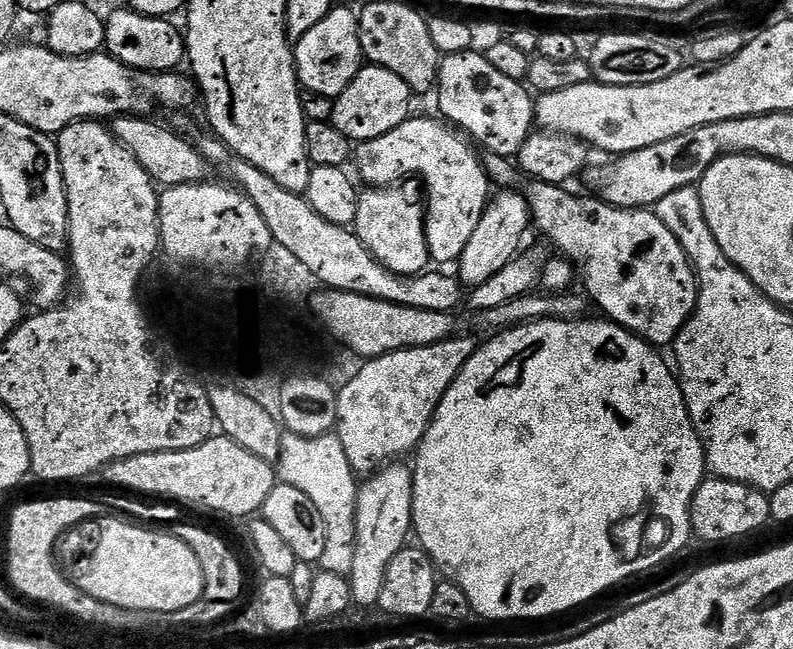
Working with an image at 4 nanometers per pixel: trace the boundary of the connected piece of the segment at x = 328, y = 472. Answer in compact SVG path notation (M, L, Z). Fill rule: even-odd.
M334 434L314 438L281 435L278 480L279 483L294 486L294 490L302 490L302 494L306 494L313 513L322 525L324 549L318 561L319 567L330 574L347 576L352 565L352 547L356 537L354 518L358 476L347 460L339 438Z

